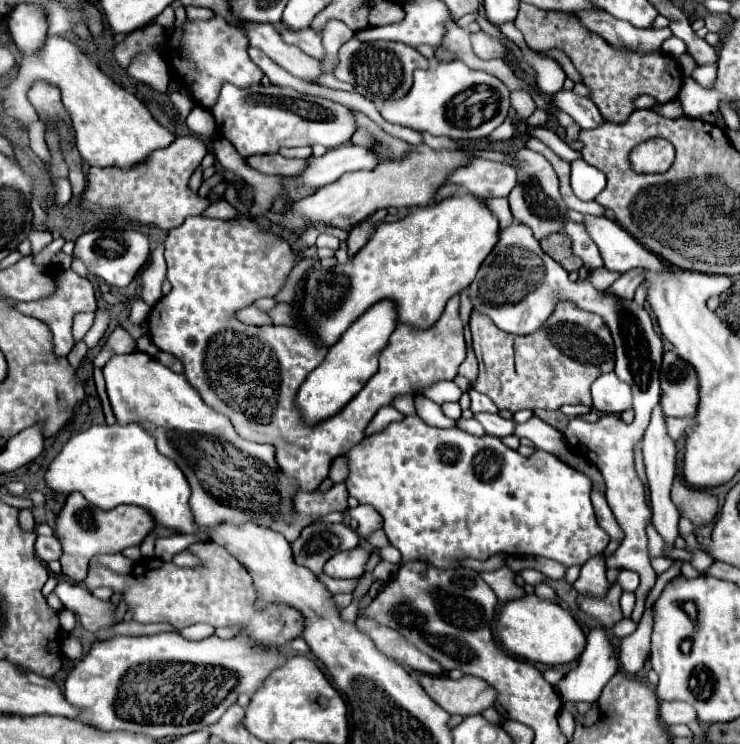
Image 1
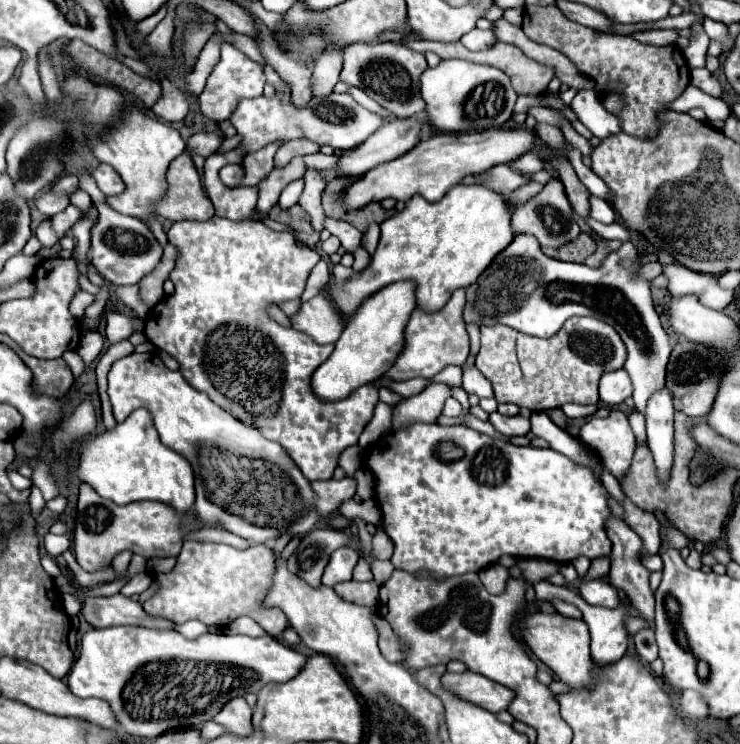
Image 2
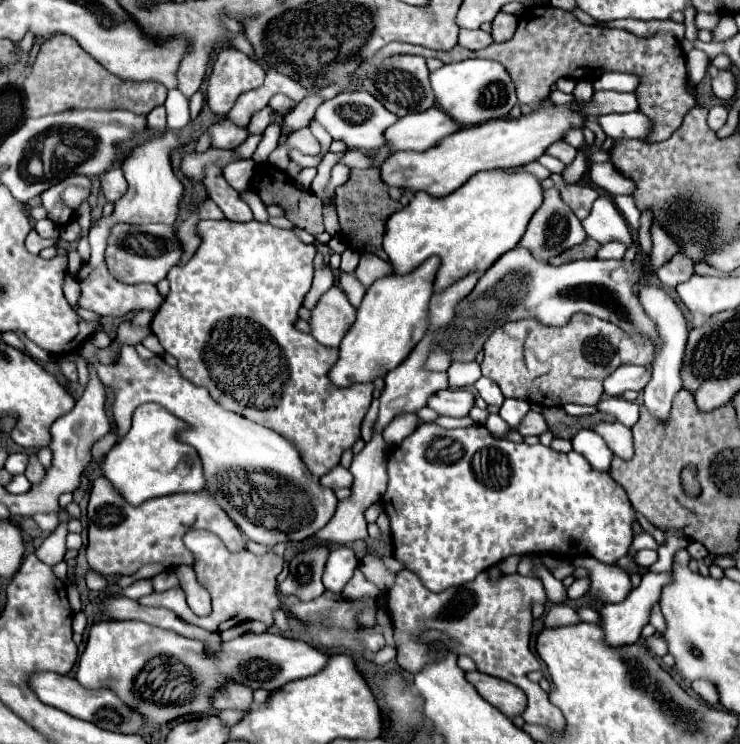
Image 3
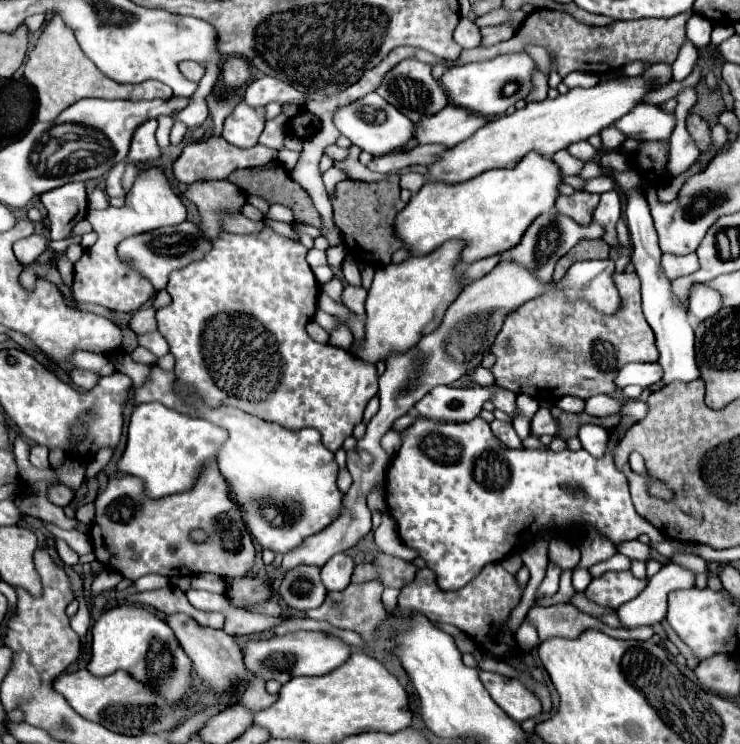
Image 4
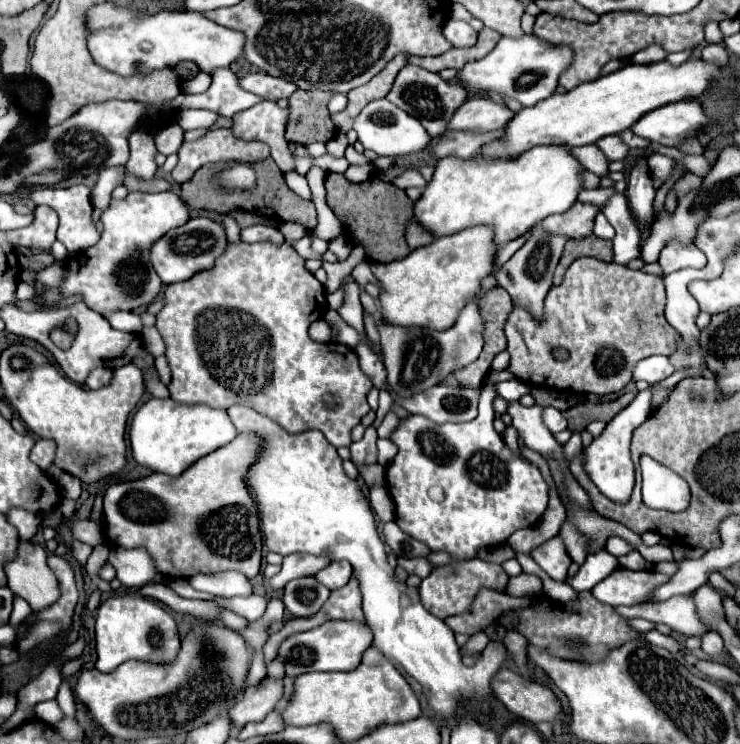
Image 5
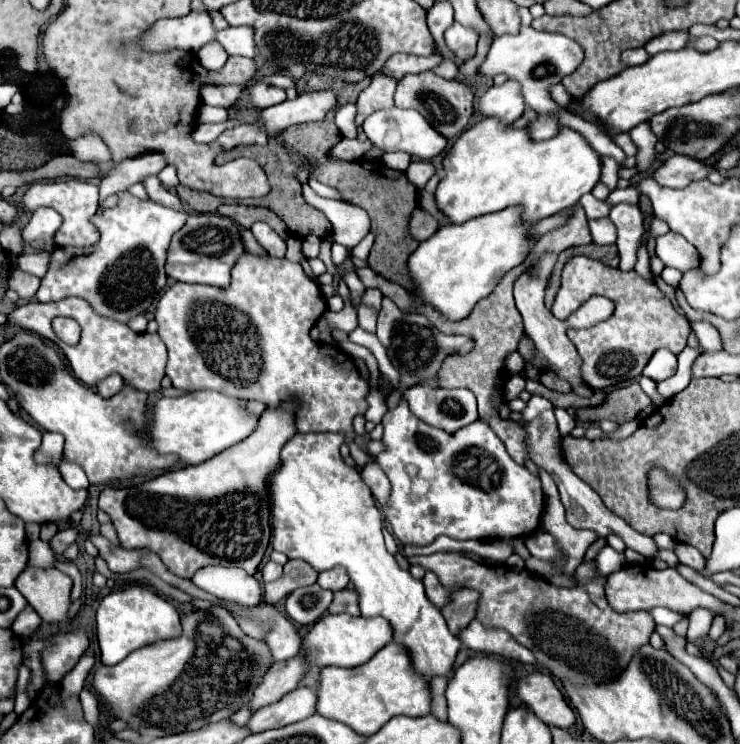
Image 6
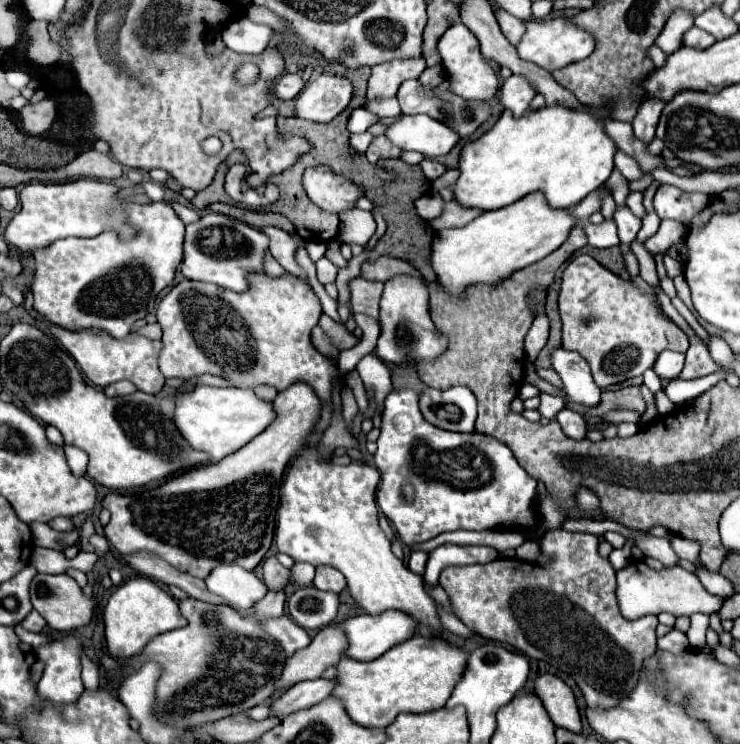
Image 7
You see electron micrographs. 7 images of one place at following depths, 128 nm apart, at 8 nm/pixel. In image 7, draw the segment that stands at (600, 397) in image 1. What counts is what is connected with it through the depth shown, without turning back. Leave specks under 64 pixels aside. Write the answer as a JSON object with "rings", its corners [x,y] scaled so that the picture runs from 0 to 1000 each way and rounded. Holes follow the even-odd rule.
{"rings":[[[900,470],[889,478],[886,489],[884,489],[884,497],[892,508],[916,508],[916,503],[922,500],[924,495],[924,476],[919,473],[908,473],[908,470]]]}

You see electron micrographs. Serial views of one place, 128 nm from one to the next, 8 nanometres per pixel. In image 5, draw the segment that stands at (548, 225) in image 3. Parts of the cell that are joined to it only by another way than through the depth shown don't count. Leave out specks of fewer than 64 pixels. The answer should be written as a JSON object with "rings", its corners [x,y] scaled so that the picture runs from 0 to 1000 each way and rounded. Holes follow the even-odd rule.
{"rings":[[[814,285],[805,290],[803,315],[805,315],[808,320],[822,320],[822,323],[827,323],[827,320],[830,320],[830,306],[827,306],[827,301],[819,296],[819,290],[816,290]],[[722,304],[719,320],[668,368],[670,379],[689,392],[695,409],[705,411],[705,414],[714,414],[714,419],[724,430],[732,430],[735,401],[738,401],[741,390],[746,387],[746,371],[749,371],[749,363],[751,363],[751,355],[757,349],[757,341],[762,336],[765,323],[768,320],[762,320],[762,317],[741,315],[732,304]]]}

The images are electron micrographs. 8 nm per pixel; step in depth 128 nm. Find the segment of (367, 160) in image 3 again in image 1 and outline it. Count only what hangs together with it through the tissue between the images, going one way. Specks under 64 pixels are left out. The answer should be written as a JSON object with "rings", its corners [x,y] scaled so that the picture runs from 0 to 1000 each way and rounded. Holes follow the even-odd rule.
{"rings":[[[368,207],[368,210],[341,210],[335,212],[335,223],[346,226],[349,231],[357,234],[384,234],[384,237],[395,237],[400,231],[405,231],[405,226],[411,226],[411,220],[416,220],[419,212],[411,215],[389,215],[378,207]]]}

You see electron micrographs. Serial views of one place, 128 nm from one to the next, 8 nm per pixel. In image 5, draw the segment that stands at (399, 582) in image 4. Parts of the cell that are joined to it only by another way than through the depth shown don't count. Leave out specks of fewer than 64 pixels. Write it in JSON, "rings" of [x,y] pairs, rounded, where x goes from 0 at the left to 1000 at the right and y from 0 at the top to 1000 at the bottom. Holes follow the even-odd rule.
{"rings":[[[538,750],[538,758],[551,772],[565,772],[568,777],[576,777],[586,766],[586,761],[576,750]]]}

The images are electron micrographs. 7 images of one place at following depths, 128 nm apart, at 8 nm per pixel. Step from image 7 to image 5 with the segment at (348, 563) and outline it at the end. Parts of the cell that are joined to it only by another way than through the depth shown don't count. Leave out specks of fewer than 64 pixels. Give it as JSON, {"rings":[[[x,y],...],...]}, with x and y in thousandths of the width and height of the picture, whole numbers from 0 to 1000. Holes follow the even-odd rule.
{"rings":[[[324,543],[314,546],[308,556],[322,581],[346,581],[357,589],[357,608],[338,629],[332,651],[349,677],[359,737],[381,747],[414,742],[441,747],[449,755],[470,753],[486,782],[492,801],[489,820],[495,836],[505,847],[505,868],[570,919],[573,935],[589,965],[605,968],[622,949],[649,957],[659,954],[659,917],[684,887],[681,866],[662,863],[654,874],[654,884],[638,898],[624,892],[614,849],[600,833],[584,828],[568,812],[565,790],[535,777],[532,763],[524,758],[522,731],[511,718],[500,675],[484,648],[468,640],[462,616],[438,583],[432,583],[432,578],[389,583],[357,556]]]}

